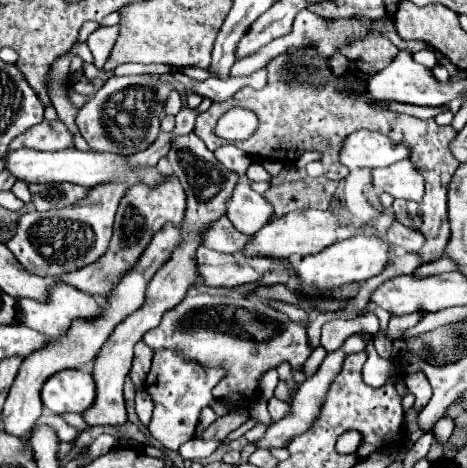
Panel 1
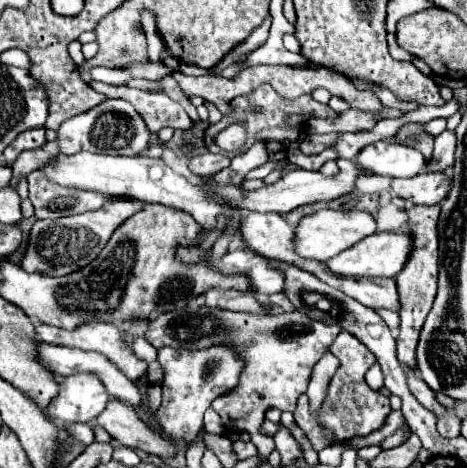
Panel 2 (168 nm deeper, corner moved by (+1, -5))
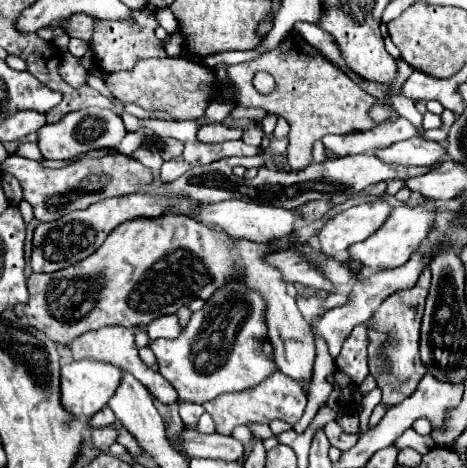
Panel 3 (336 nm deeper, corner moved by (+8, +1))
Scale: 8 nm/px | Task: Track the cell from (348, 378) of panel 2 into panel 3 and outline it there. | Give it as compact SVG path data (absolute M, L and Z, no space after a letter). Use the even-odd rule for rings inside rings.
M358 324L350 336L344 340L344 346L336 358L336 366L340 372L350 376L354 384L362 382L368 374L368 328L366 324Z

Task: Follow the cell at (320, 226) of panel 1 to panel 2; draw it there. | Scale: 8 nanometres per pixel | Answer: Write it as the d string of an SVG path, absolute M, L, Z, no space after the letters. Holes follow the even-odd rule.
M319 210L311 216L305 216L299 226L295 228L297 238L295 238L295 250L303 258L313 258L313 260L329 260L337 256L339 252L355 246L361 238L371 236L377 232L377 222L369 212L359 212L359 210L347 210L347 212L337 212L337 210Z

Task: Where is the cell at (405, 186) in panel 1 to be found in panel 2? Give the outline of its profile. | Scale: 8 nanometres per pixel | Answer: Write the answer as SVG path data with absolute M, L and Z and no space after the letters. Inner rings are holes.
M443 172L433 174L417 174L413 178L395 178L391 188L397 196L413 202L435 206L447 198L451 190L451 180Z

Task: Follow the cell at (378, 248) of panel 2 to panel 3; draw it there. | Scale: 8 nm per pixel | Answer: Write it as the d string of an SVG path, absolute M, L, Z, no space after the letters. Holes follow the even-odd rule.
M398 206L390 212L388 220L366 240L352 244L348 248L348 256L350 260L362 264L368 270L390 270L396 266L402 266L410 260L410 256L414 254L414 250L420 246L420 242L428 236L430 226L434 226L434 212L424 210L422 206L416 208L408 208L408 206Z

